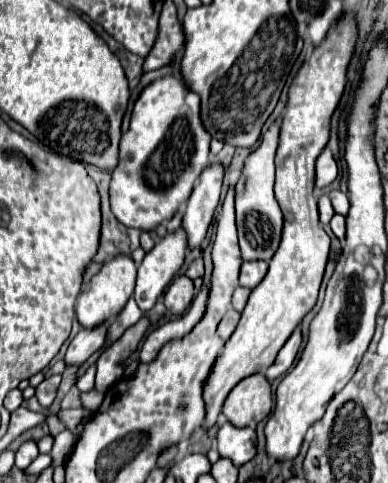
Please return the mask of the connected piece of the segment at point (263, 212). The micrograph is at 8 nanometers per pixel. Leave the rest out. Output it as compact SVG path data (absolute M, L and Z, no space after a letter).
M272 125L266 135L262 137L262 143L258 149L250 153L250 157L244 161L240 179L234 187L236 191L236 227L238 227L238 239L240 239L240 251L242 259L264 259L270 261L274 255L274 249L278 249L278 241L282 237L282 213L278 207L278 201L274 197L274 153L278 147L278 125Z

